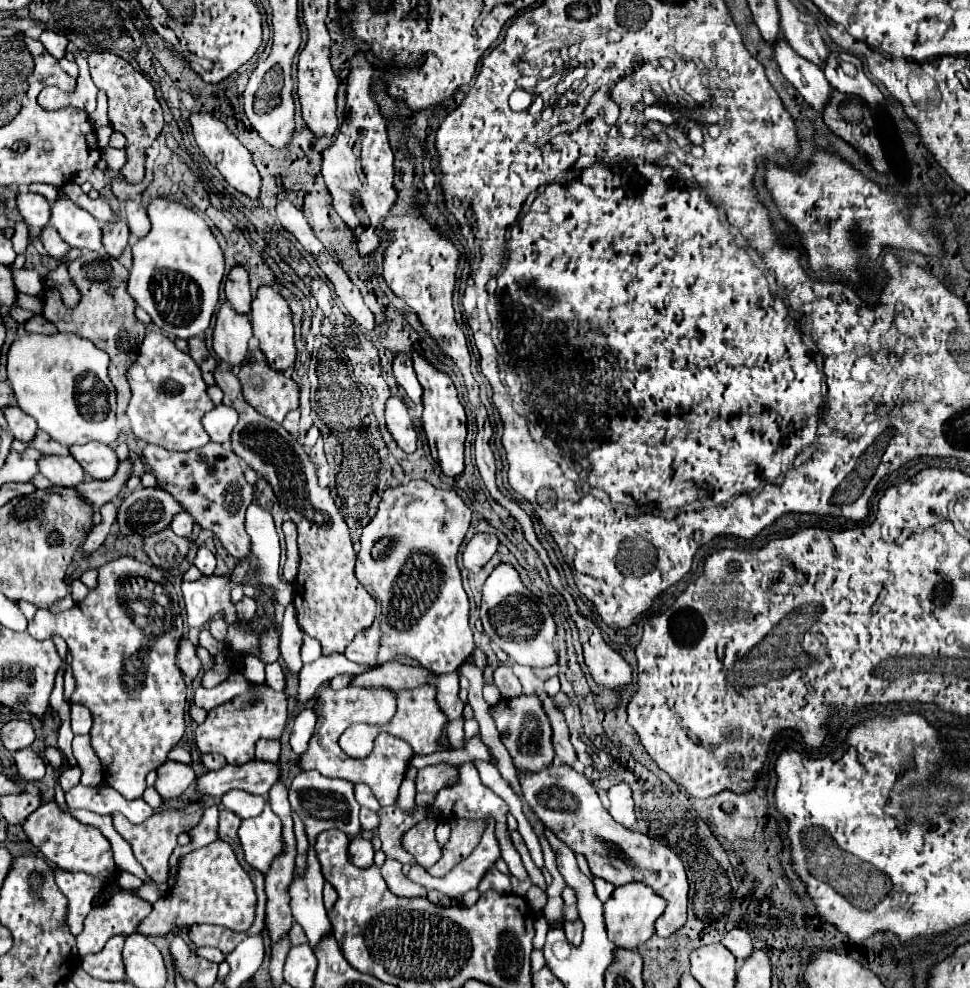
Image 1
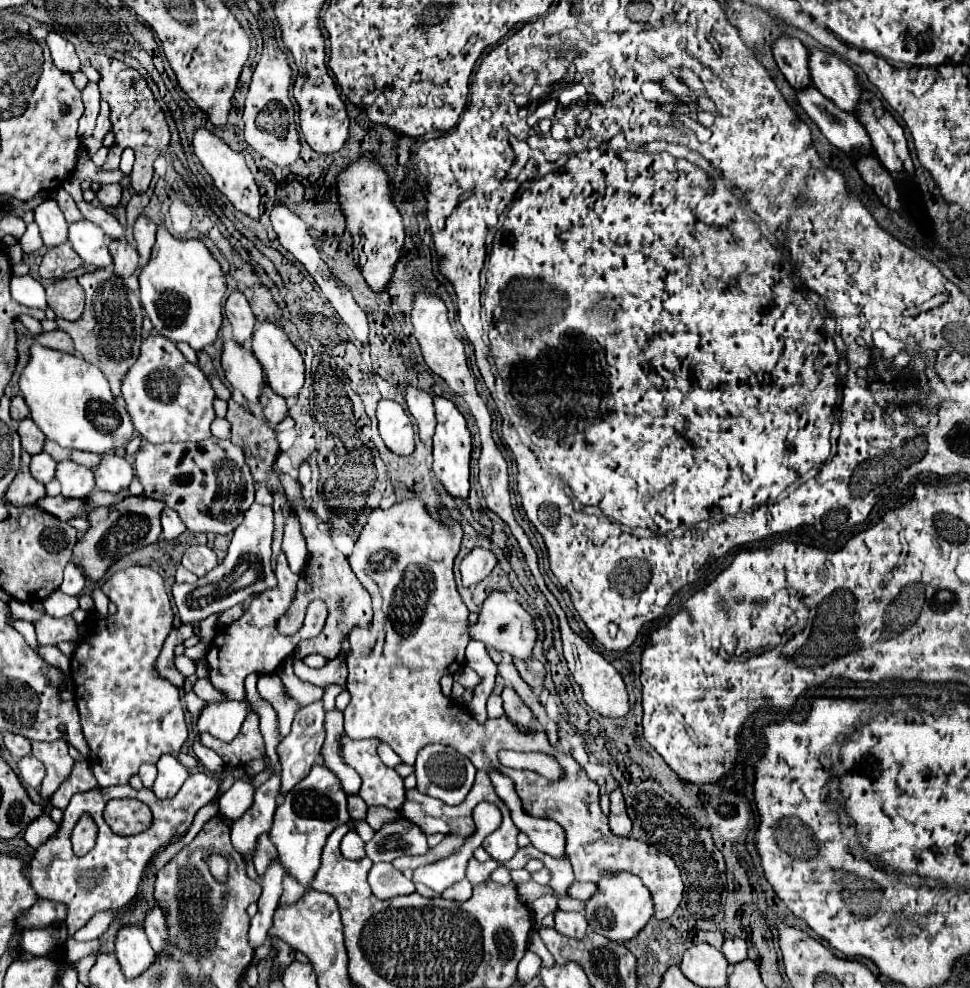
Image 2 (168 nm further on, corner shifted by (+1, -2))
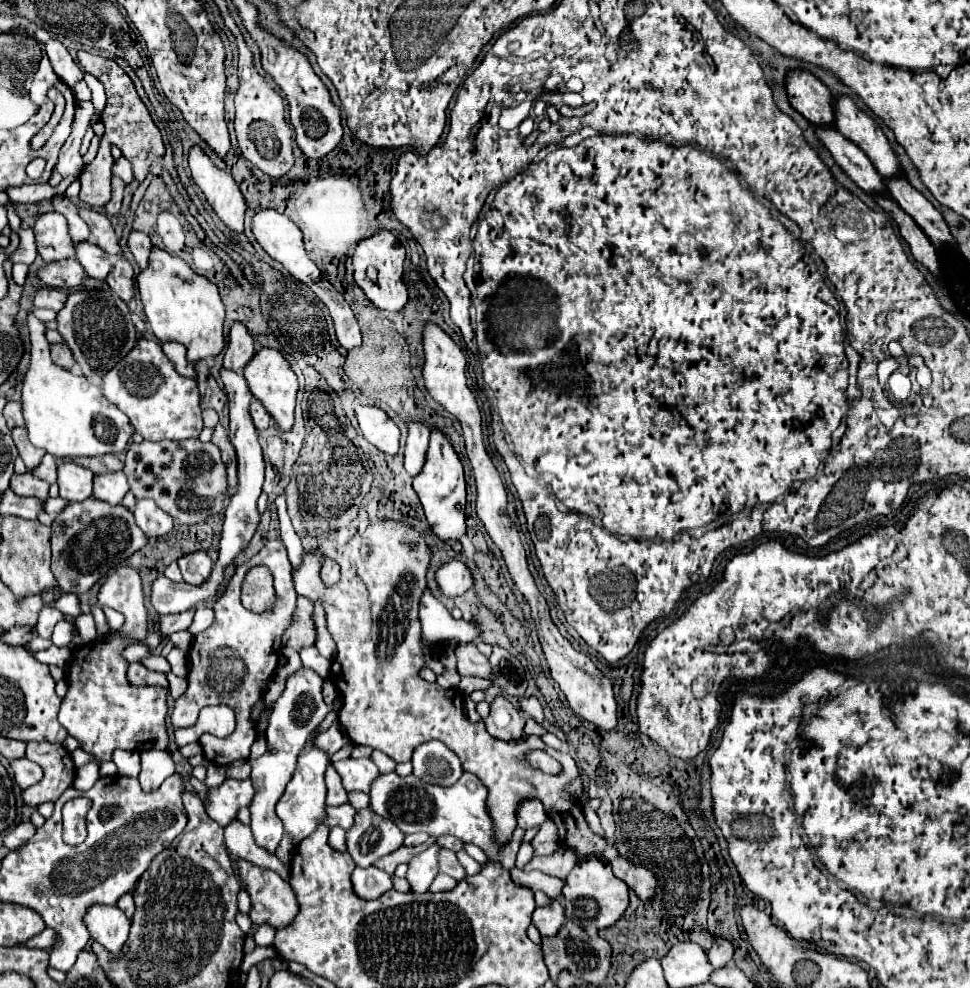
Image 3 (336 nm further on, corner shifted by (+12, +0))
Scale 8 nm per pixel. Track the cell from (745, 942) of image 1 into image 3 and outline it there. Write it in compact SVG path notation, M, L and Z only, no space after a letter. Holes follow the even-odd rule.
M717 938L713 942L713 946L709 948L709 952L707 952L707 958L709 958L709 964L713 968L729 966L731 960L733 960L733 944L725 938Z

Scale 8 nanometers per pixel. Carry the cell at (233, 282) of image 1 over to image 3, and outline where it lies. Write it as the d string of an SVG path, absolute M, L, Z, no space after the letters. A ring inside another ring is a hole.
M235 322L229 330L229 340L227 340L227 350L223 358L223 368L233 370L233 372L243 372L245 364L255 354L255 342L247 328L241 322Z

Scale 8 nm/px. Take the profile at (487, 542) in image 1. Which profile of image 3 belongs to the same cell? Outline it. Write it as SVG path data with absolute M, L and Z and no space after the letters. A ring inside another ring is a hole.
M449 560L449 562L441 564L435 572L435 580L437 580L441 592L449 598L465 594L473 584L469 568L461 560Z

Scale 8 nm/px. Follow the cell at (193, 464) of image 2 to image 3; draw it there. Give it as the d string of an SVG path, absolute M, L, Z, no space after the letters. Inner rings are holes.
M143 440L141 444L131 444L125 456L125 468L131 492L139 498L155 500L167 514L177 518L181 524L197 524L207 520L213 514L219 514L227 506L227 482L225 482L225 464L221 460L219 448L211 442L203 444L199 440L161 440L149 442Z

